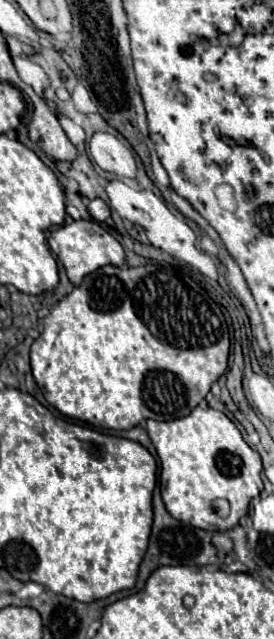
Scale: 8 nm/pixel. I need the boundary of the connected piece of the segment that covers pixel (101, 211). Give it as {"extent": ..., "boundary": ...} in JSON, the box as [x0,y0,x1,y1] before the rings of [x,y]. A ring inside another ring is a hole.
{"extent":[88,199,110,221],"boundary":[[[94,199],[88,203],[88,213],[92,215],[94,221],[106,221],[110,217],[110,209],[102,199]]]}

